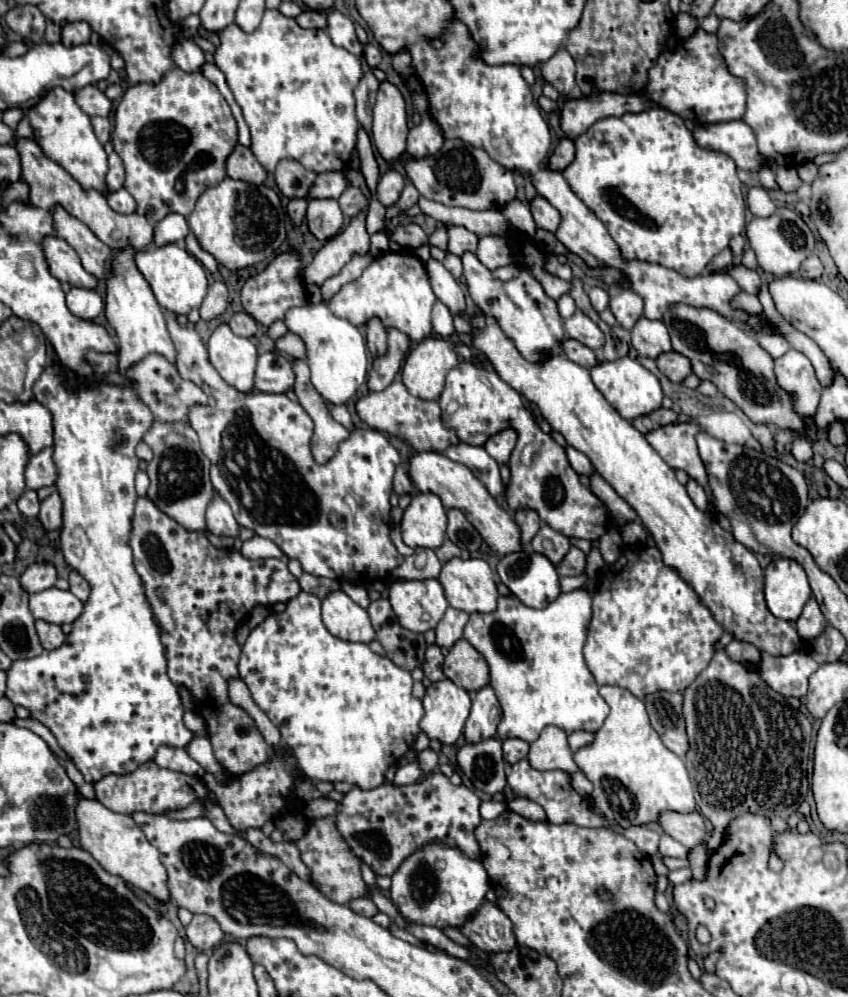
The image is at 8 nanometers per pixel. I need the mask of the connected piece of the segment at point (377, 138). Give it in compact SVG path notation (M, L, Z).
M381 81L377 91L377 103L373 107L373 141L383 159L393 161L405 151L407 137L407 113L405 99L397 85Z

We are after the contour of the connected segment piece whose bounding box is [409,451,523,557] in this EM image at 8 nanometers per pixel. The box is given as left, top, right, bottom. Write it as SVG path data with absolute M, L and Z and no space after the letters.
M423 451L423 453L417 453L415 457L411 457L409 475L411 475L411 481L415 483L415 489L419 489L421 493L431 491L431 493L439 495L439 499L443 501L445 507L455 507L455 509L463 511L467 521L479 531L479 535L483 537L483 541L489 545L489 549L495 555L503 557L503 555L509 555L515 551L523 551L519 525L513 521L513 517L507 511L503 511L497 505L497 501L489 495L485 485L465 465L451 461L443 453Z

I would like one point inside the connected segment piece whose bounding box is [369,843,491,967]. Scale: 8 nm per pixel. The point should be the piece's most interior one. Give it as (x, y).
(438, 886)

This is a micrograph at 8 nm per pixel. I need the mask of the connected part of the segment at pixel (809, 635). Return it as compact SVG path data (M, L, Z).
M813 597L807 601L801 617L795 621L795 627L803 639L813 639L823 631L825 617L823 617L823 613L821 613L821 609Z

